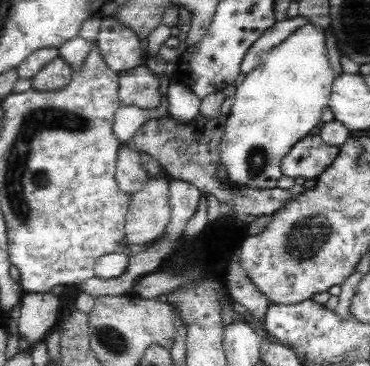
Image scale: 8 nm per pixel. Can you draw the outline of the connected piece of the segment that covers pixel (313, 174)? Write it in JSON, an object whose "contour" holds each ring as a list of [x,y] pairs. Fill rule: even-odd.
{"contour":[[[309,134],[293,145],[288,155],[280,161],[280,168],[294,180],[296,177],[313,180],[325,171],[339,150],[340,147],[327,145],[321,136]]]}

